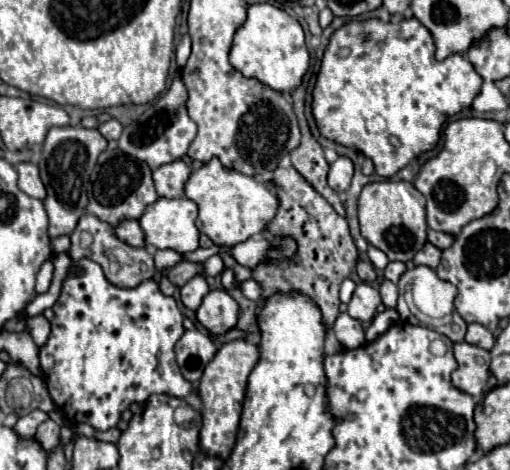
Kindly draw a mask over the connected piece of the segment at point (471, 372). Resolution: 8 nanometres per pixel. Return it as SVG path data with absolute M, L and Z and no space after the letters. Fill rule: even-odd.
M462 341L454 343L454 357L458 361L458 369L452 371L452 385L472 397L482 397L490 377L490 353Z

